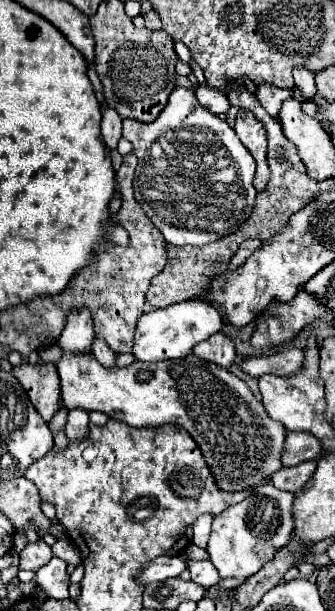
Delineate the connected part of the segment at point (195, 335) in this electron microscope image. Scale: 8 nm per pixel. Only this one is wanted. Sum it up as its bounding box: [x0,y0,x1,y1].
[132,300,222,362]

